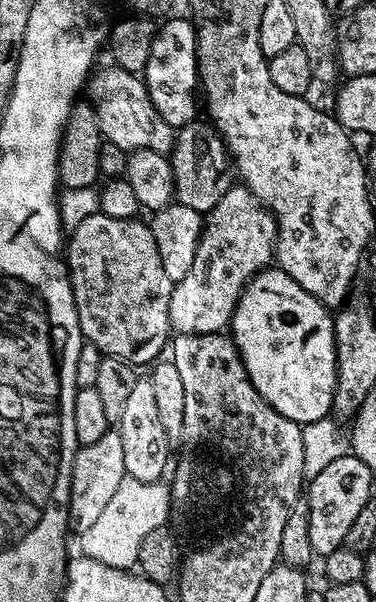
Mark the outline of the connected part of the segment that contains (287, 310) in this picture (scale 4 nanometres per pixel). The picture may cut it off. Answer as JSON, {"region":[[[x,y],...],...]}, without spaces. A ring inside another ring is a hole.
{"region":[[[272,265],[254,276],[232,308],[230,338],[234,350],[244,364],[252,388],[261,399],[282,417],[298,424],[313,423],[332,410],[332,394],[336,388],[336,324],[329,308],[306,293],[296,281]]]}

